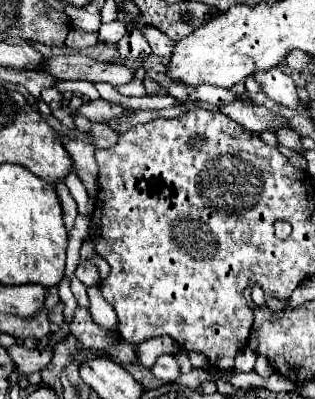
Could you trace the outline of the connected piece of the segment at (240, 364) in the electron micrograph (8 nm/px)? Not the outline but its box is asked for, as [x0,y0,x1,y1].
[234,348,256,372]

